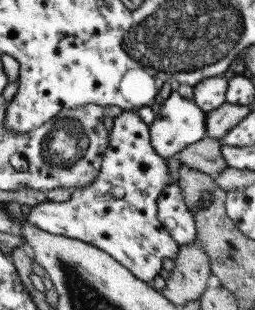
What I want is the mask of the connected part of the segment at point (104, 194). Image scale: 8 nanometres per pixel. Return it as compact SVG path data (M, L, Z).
M123 109L120 114L113 118L113 125L110 133L107 135L108 144L104 154L101 158L100 168L97 172L96 178L85 188L72 188L71 198L65 200L64 202L40 202L32 206L28 214L25 215L25 219L32 226L35 226L38 230L43 230L48 234L57 234L60 236L73 238L74 240L88 243L89 245L95 246L100 250L103 250L106 254L109 254L116 262L119 262L126 270L128 270L136 279L139 279L141 282L149 284L152 282L156 276L159 275L160 264L162 264L162 258L176 258L178 252L178 245L170 238L170 235L164 230L164 227L158 222L157 219L157 206L156 199L162 189L165 186L176 184L170 182L170 173L166 167L166 161L163 160L161 156L158 156L158 153L153 150L149 141L149 128L148 125L139 117L139 114L136 110L126 110Z

